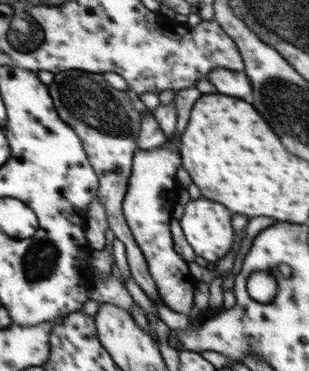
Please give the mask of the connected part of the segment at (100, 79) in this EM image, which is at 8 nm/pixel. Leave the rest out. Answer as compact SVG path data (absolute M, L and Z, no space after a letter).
M65 70L61 74L55 74L53 84L49 86L49 94L55 102L57 115L79 135L90 165L98 176L96 196L105 207L108 228L126 246L126 257L132 277L153 302L158 301L161 298L156 282L150 275L142 250L135 242L122 211L132 160L138 150L137 137L142 125L141 116L135 112L128 92L111 87L104 80L103 74Z

